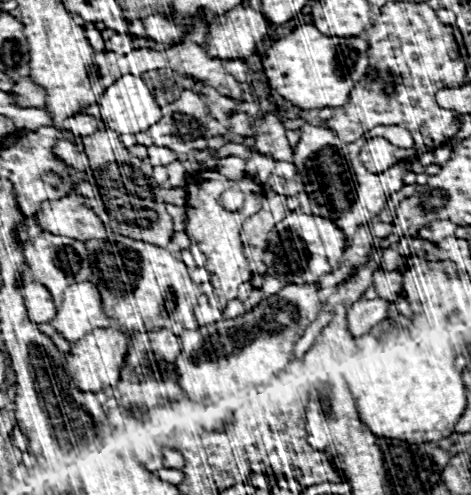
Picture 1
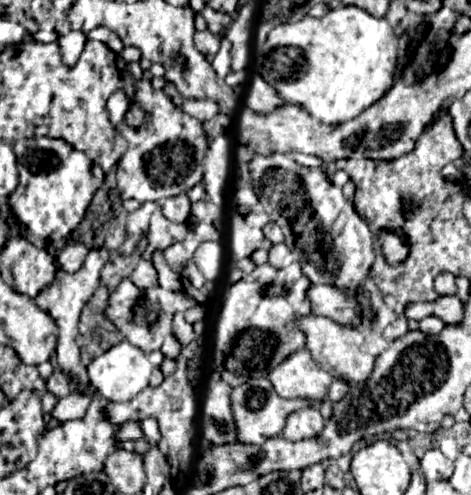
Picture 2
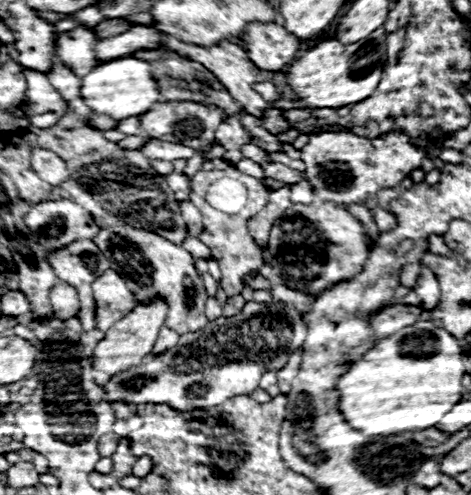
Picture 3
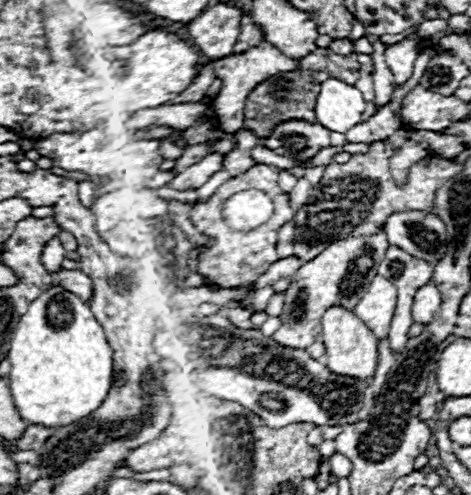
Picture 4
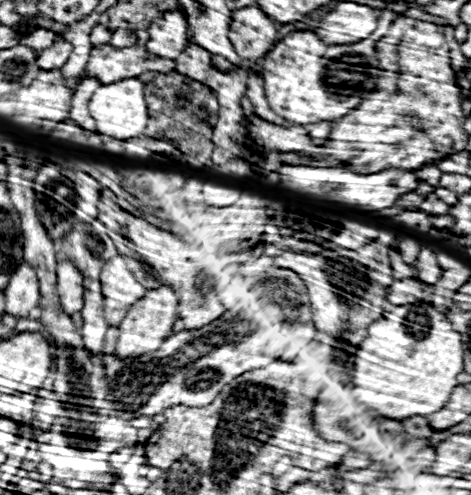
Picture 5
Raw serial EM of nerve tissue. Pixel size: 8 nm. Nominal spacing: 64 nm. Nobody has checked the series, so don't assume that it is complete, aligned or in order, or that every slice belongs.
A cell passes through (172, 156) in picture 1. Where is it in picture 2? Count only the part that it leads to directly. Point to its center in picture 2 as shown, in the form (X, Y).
(172, 348)

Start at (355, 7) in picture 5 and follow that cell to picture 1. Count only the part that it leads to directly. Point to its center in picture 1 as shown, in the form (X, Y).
(343, 14)

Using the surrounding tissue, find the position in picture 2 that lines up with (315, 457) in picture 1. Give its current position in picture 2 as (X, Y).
(426, 144)

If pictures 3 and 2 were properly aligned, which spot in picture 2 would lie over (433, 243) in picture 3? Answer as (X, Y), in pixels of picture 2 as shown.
(216, 71)

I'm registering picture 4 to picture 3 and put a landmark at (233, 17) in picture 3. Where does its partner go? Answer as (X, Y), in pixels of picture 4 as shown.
(256, 12)

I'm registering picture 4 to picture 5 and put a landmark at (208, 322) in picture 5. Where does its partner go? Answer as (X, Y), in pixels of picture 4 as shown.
(285, 349)

